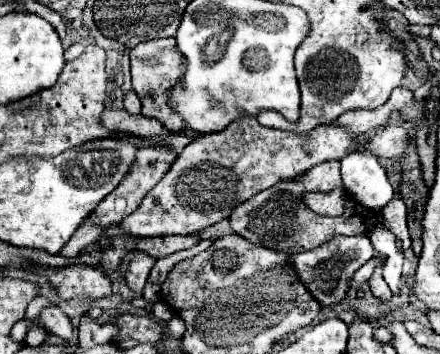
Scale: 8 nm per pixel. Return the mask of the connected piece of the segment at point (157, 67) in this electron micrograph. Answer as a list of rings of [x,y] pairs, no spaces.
[[[152,39],[140,43],[136,49],[130,51],[130,67],[132,67],[132,87],[136,95],[142,101],[142,115],[158,119],[168,131],[182,131],[184,121],[176,111],[172,111],[172,105],[168,103],[168,91],[180,81],[180,75],[184,75],[184,55],[180,55],[176,41],[170,39]]]

